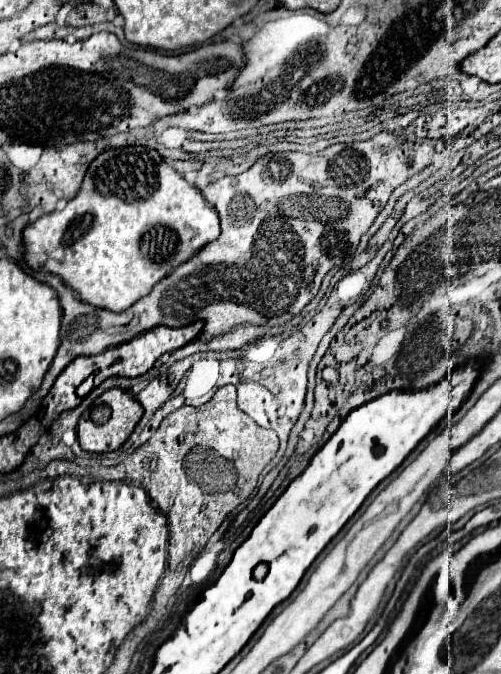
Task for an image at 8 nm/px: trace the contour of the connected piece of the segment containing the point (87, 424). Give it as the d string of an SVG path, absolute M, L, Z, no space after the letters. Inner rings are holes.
M111 388L107 392L103 392L95 402L95 408L87 410L77 424L77 440L81 444L83 450L87 452L107 452L107 450L117 450L133 432L135 424L139 422L139 418L143 416L143 408L141 404L125 390L121 388ZM101 406L109 406L109 408L101 408Z

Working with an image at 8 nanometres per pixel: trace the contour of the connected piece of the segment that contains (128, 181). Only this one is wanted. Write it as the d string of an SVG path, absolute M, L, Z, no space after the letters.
M125 146L125 148L109 148L109 150L101 152L91 162L91 168L89 168L89 172L83 178L79 194L63 210L55 210L51 214L45 214L37 222L29 224L23 230L23 244L25 244L25 260L27 260L27 264L33 270L45 270L45 272L61 276L65 280L65 284L69 284L79 294L79 298L83 302L87 302L87 304L93 304L93 306L105 308L105 310L113 310L113 312L123 312L129 306L133 306L139 298L147 296L147 292L153 288L153 284L157 284L159 280L169 276L179 264L189 260L197 250L201 250L205 244L213 242L217 236L219 236L219 216L217 216L217 210L205 202L203 194L195 186L187 184L187 180L175 168L171 168L161 158L161 154L157 150L147 148L147 146Z

